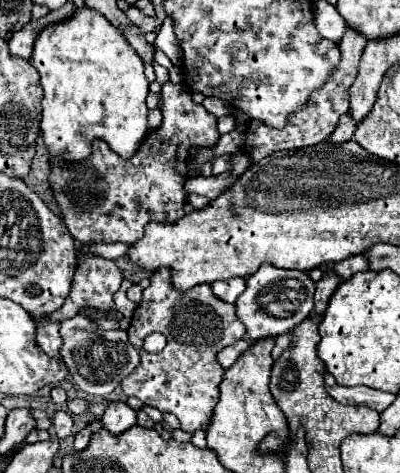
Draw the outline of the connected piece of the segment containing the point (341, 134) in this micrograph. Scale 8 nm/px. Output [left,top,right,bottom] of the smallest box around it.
[329,115,357,143]

